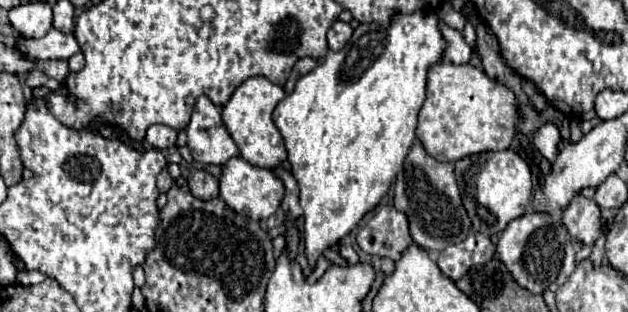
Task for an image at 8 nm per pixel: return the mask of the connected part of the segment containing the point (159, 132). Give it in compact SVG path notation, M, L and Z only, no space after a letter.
M151 125L147 129L147 137L145 137L155 149L167 149L175 145L177 139L177 131L167 127L167 125Z

